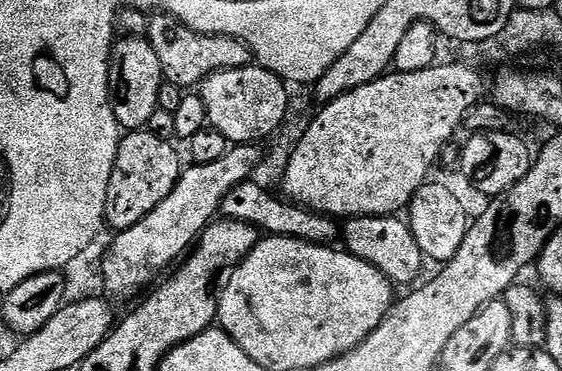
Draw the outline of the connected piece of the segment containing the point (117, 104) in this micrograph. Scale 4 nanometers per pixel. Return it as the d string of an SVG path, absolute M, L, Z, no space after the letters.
M127 36L118 39L109 56L109 101L118 124L125 130L145 130L155 114L159 90L163 83L159 57L151 50L148 39Z

